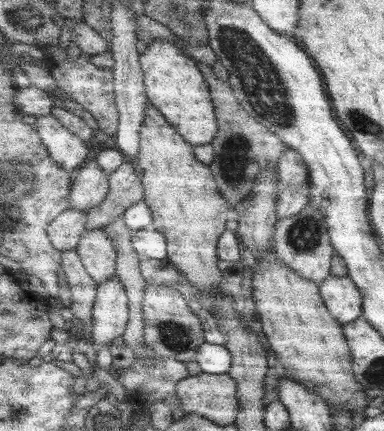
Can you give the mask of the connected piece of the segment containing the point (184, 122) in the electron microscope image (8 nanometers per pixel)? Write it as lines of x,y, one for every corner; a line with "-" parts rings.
150,42
144,54
140,56
140,70
142,70
148,106
152,106
160,114
160,118
164,118
164,122
172,126
174,132
194,148
194,158
202,166
208,166
214,160
210,142
218,134
218,126
216,126
214,106
210,102
208,86
196,62
192,62
186,54
180,52
180,48
168,42

